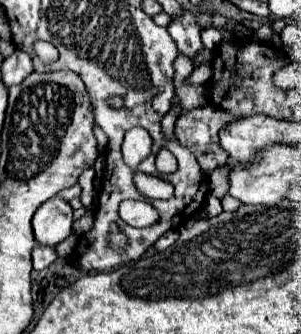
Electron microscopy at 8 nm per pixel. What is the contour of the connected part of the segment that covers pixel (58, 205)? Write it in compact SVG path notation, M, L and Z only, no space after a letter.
M51 197L33 215L35 239L45 245L59 245L73 231L73 207L61 197Z

